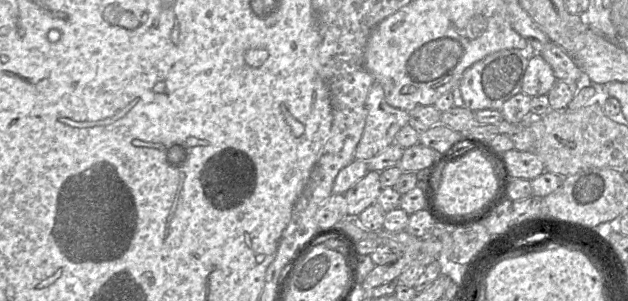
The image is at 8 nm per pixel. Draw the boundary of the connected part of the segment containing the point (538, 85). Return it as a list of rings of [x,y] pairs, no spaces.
[[[531,54],[524,73],[522,92],[530,97],[547,95],[557,79],[552,67],[540,54]]]

